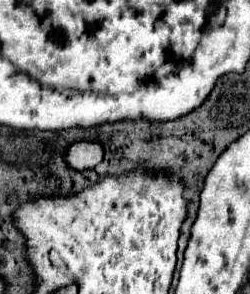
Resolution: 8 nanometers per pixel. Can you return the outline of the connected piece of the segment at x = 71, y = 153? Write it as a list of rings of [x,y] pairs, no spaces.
[[[80,141],[74,143],[68,149],[66,161],[72,169],[76,171],[86,171],[86,169],[94,169],[96,165],[100,165],[104,159],[104,147],[96,141]]]

